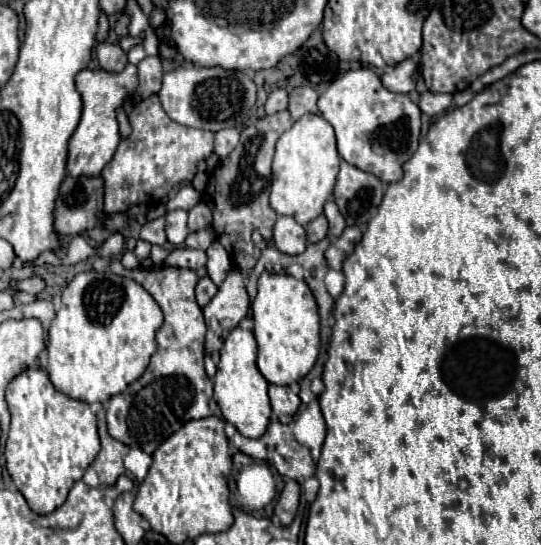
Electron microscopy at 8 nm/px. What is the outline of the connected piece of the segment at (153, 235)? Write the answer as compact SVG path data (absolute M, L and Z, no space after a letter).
M159 217L155 221L147 221L141 227L139 239L151 243L151 245L165 245L165 217Z

